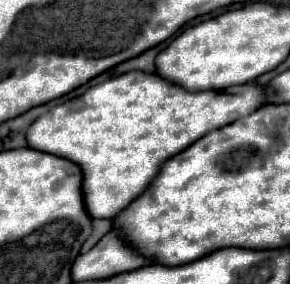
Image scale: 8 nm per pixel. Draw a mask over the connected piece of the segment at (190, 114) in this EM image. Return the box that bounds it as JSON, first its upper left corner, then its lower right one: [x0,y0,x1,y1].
[26,71,262,219]

